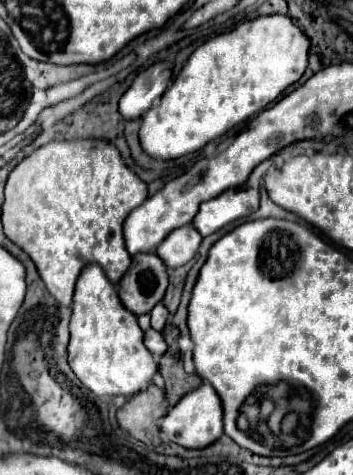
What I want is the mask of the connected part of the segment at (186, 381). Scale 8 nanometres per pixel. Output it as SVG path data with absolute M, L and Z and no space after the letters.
M167 323L167 327L163 329L163 337L165 337L169 349L159 361L159 373L165 379L165 397L167 397L169 405L173 407L185 393L189 393L191 389L201 385L201 377L199 375L187 375L183 371L183 361L181 361L179 347L177 347L179 329L175 325Z

